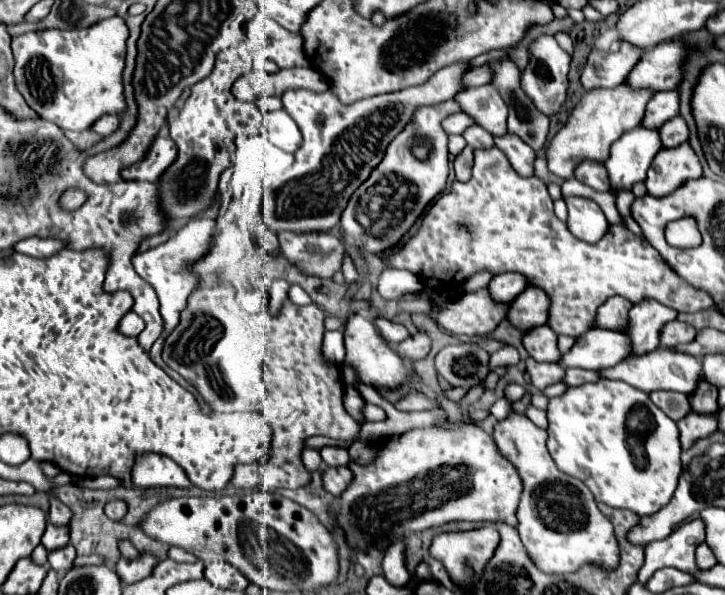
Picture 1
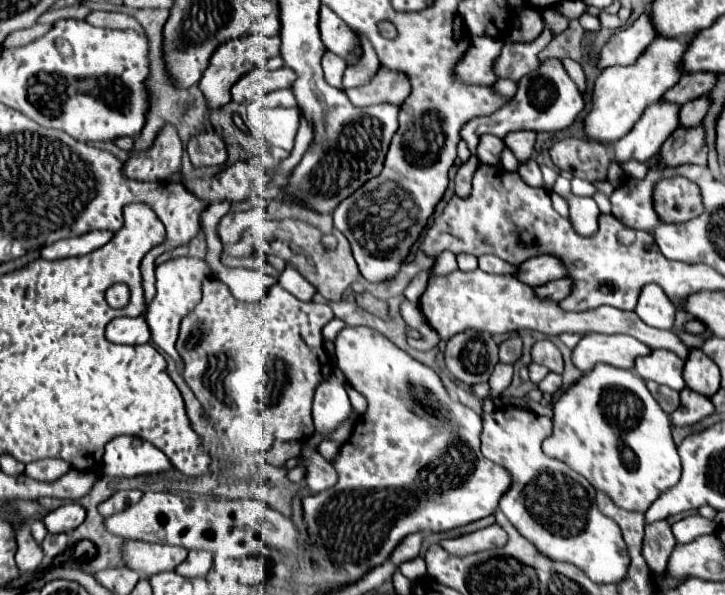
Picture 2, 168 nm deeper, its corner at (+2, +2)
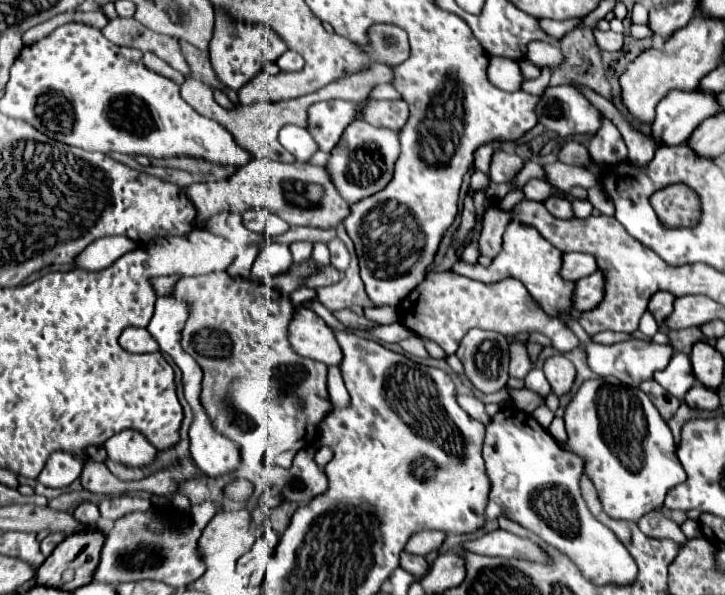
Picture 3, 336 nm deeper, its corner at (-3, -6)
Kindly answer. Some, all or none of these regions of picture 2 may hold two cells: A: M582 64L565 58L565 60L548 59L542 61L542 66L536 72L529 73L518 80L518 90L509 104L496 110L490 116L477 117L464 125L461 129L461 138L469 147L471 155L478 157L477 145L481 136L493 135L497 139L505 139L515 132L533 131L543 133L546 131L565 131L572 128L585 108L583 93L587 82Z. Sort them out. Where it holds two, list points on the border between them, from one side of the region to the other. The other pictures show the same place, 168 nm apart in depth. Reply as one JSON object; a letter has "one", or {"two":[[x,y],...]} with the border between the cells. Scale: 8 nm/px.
{"A":{"two":[[561,61],[566,73],[582,95]]}}

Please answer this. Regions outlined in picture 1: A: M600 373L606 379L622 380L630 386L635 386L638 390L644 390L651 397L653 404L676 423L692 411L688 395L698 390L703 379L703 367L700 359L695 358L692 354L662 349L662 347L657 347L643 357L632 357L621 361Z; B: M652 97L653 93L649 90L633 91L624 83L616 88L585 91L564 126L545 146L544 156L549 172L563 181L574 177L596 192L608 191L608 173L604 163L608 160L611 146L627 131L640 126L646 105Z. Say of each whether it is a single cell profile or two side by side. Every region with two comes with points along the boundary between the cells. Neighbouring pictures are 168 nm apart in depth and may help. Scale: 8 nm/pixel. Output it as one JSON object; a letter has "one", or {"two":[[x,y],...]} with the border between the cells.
{"A":{"two":[[649,394],[655,389],[671,389],[688,394]]},"B":{"two":[[603,163],[591,160],[582,161],[574,170],[574,176]]}}

